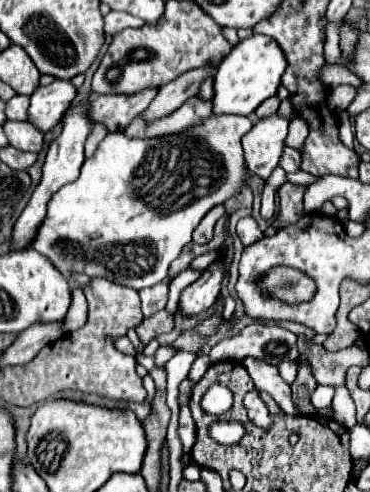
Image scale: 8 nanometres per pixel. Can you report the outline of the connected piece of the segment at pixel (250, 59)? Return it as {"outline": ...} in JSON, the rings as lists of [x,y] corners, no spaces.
{"outline":[[[254,34],[238,42],[216,68],[214,98],[212,98],[214,114],[250,116],[266,98],[276,94],[284,70],[286,70],[286,58],[276,40],[266,38],[262,34]]]}

